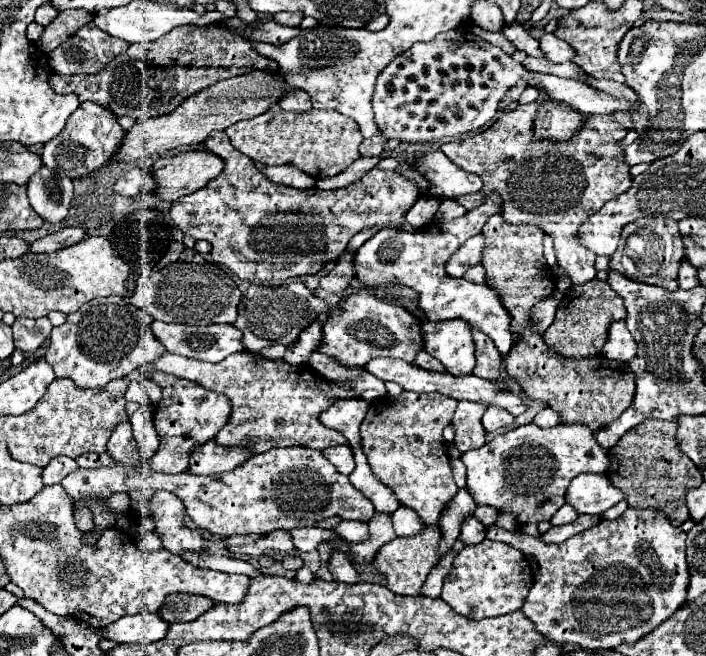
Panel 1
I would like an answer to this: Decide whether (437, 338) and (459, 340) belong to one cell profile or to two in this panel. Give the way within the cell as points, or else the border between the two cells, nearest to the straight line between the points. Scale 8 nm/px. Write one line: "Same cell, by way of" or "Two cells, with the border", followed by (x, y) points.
Same cell, by way of (448, 335)

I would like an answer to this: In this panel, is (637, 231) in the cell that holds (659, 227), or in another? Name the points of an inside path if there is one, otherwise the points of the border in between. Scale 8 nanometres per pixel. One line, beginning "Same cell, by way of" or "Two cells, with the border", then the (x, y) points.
Same cell, by way of (649, 228)

